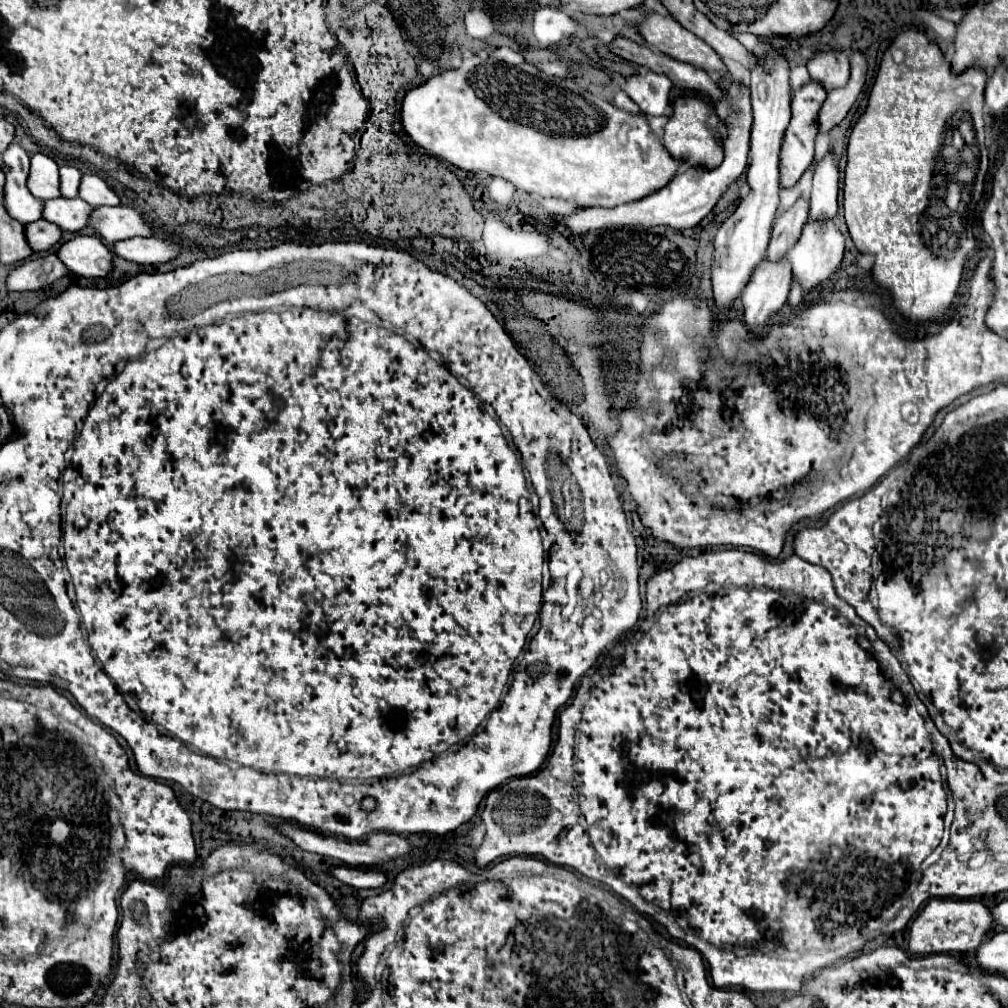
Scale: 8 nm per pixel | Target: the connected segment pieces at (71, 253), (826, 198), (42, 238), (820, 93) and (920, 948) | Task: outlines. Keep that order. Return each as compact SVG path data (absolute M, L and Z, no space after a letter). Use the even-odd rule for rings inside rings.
M75 236L57 250L69 272L85 278L101 278L111 270L113 254L97 236Z
M825 154L815 168L813 174L813 190L811 190L811 210L809 220L833 220L837 218L837 192L839 192L839 170L833 162L831 154Z
M37 220L37 222L29 222L25 224L25 236L29 246L35 252L43 252L47 248L51 248L55 242L59 242L61 238L61 230L57 226L53 226L47 220Z
M809 82L807 86L799 88L793 96L793 102L791 102L791 124L785 132L785 138L783 138L783 148L781 148L781 186L783 188L789 188L793 186L801 174L809 168L809 164L813 162L813 150L815 150L815 138L819 134L819 110L821 110L821 104L825 102L827 98L827 92L823 90L823 86L817 86L817 82Z
M931 900L909 928L909 952L913 956L945 954L945 952L969 952L975 950L985 932L991 928L989 908L975 900Z

